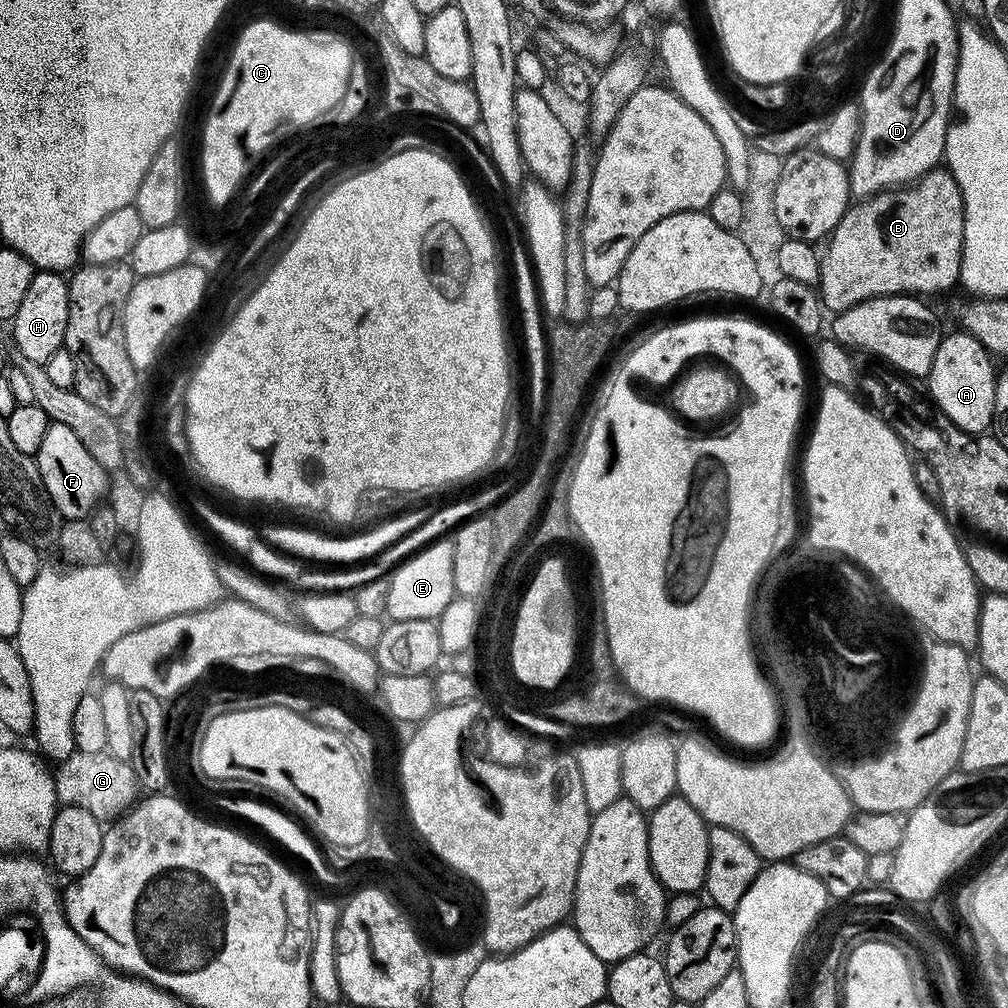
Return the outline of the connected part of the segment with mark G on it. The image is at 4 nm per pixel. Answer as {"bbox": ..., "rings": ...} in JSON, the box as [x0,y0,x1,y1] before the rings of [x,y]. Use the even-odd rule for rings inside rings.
{"bbox":[54,750,142,822],"rings":[[[106,750],[98,754],[86,754],[85,752],[71,752],[68,757],[59,761],[55,769],[54,779],[56,782],[56,799],[64,806],[78,806],[82,810],[90,810],[94,818],[101,822],[115,822],[133,807],[141,799],[142,789],[140,780],[136,777],[136,771],[132,769],[131,763],[122,758],[114,758]]]}

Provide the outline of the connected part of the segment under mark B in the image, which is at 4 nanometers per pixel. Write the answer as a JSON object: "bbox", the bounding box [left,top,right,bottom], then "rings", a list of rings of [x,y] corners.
{"bbox":[818,166,964,313],"rings":[[[937,166],[931,168],[925,176],[920,176],[917,180],[913,180],[911,184],[904,185],[903,188],[895,189],[893,192],[882,192],[871,198],[864,198],[853,203],[847,214],[838,222],[838,226],[834,226],[827,244],[828,249],[823,249],[820,257],[818,291],[820,293],[820,303],[829,313],[841,312],[858,302],[878,298],[879,296],[911,294],[917,298],[929,298],[928,296],[936,296],[939,292],[948,292],[952,287],[957,287],[960,284],[960,264],[964,261],[964,203],[962,202],[962,190],[958,186],[954,174],[949,172],[947,167]]]}

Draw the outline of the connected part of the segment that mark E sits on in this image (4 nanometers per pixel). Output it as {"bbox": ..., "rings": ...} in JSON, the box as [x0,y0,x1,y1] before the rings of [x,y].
{"bbox":[386,538,456,620],"rings":[[[448,538],[438,540],[421,548],[391,573],[386,606],[392,620],[436,620],[456,596],[452,541]]]}

